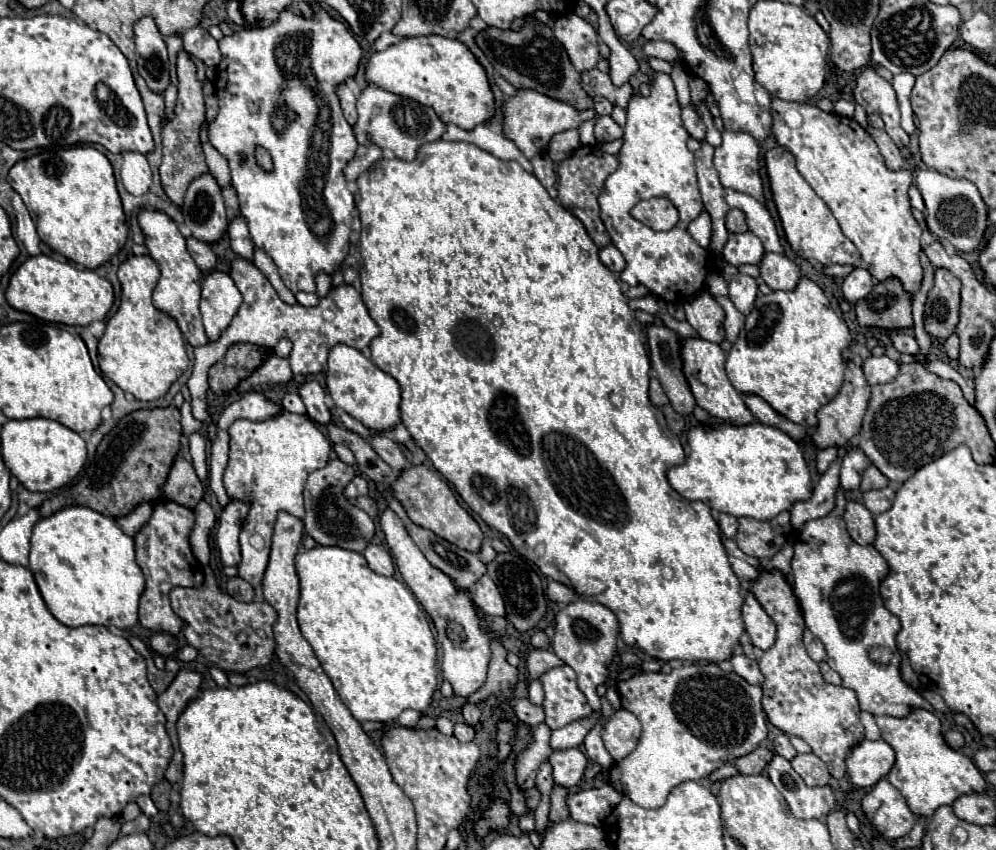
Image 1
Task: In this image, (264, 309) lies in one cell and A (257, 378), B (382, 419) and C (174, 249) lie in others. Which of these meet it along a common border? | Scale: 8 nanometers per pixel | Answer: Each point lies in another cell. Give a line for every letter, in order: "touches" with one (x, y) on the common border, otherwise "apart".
A: touches (290, 367)
B: touches (335, 345)
C: touches (203, 345)

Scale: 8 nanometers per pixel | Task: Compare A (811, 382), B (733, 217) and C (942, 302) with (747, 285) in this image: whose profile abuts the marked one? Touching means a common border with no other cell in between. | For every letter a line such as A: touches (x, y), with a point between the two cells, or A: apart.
A: touches (753, 304)
B: apart
C: apart

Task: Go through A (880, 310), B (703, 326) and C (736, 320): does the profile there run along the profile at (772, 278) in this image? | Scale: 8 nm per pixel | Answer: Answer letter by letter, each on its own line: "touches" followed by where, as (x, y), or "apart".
A: apart
B: apart
C: apart

